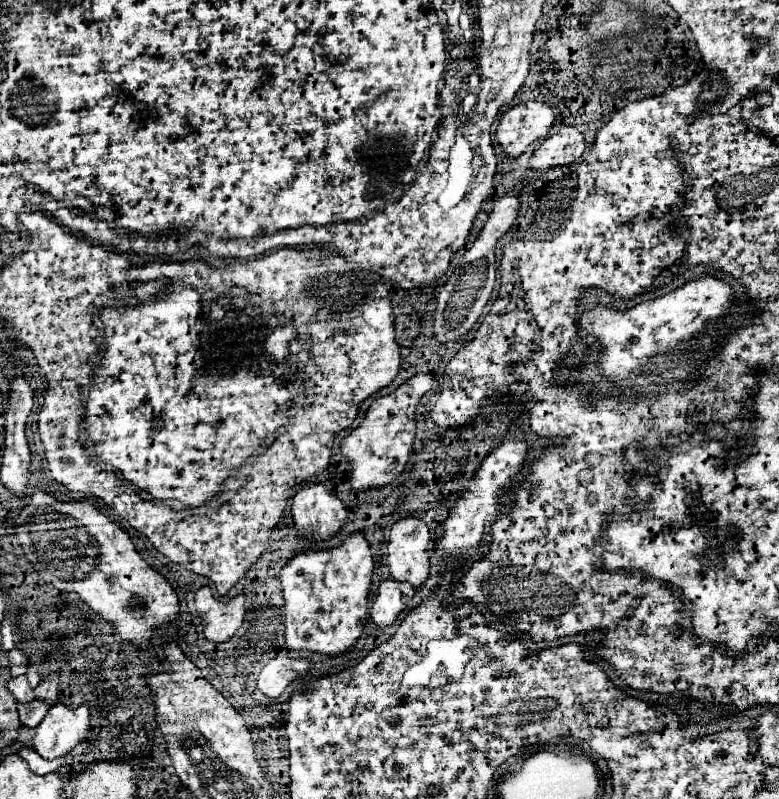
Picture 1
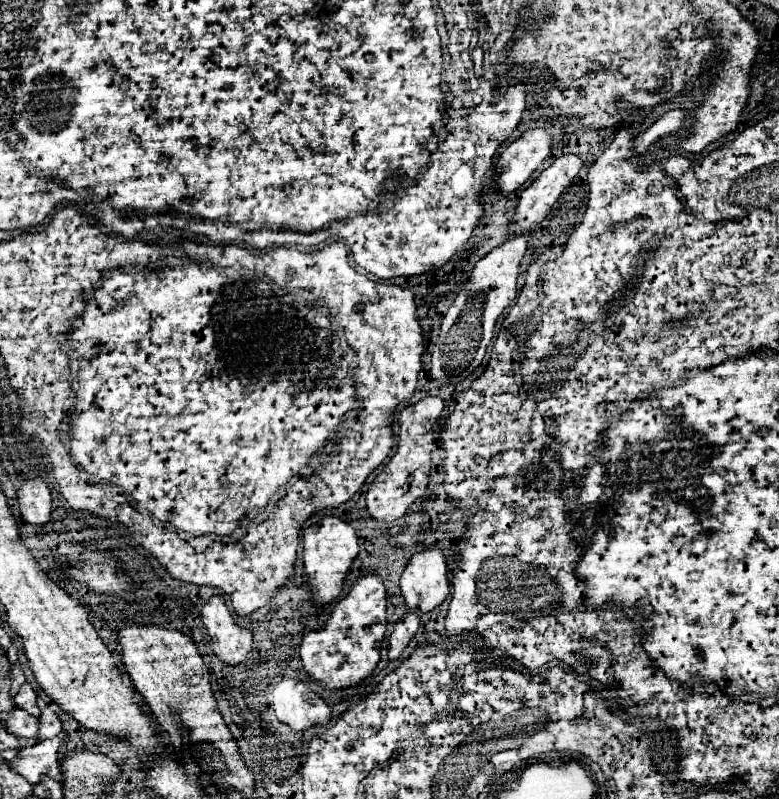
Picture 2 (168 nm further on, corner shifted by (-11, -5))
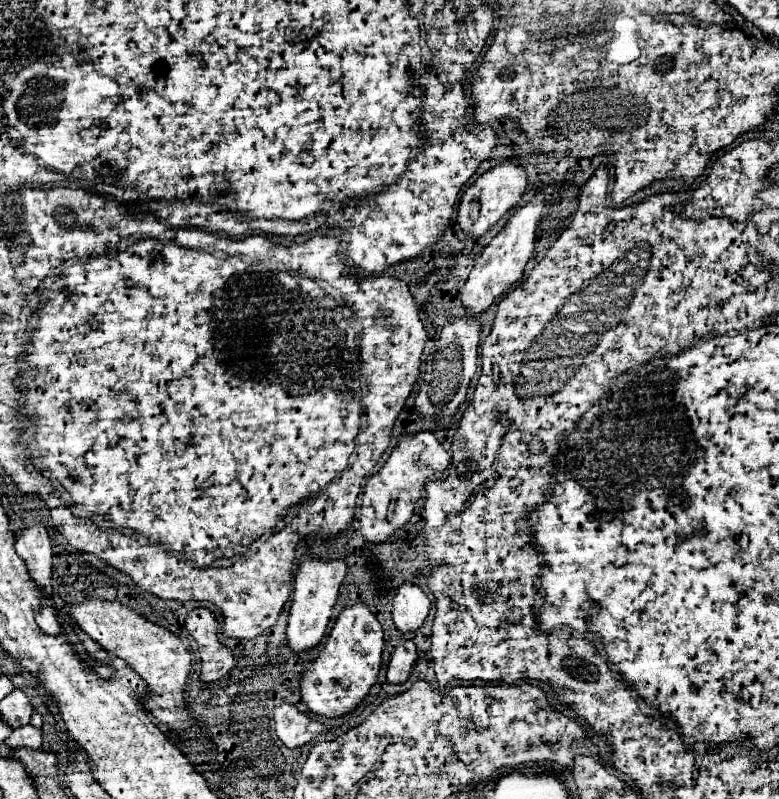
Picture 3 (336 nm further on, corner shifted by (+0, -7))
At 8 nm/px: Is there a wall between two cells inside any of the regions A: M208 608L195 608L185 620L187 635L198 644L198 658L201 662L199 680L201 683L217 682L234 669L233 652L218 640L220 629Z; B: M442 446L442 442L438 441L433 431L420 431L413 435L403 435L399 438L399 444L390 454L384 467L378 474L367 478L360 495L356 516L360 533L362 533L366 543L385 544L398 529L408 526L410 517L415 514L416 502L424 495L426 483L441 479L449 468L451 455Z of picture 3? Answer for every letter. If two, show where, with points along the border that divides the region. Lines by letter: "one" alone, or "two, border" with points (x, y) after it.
A: one
B: one

